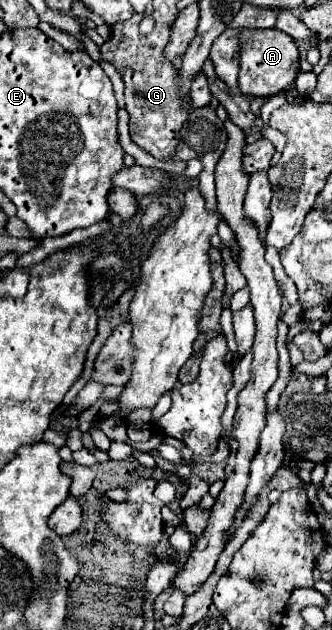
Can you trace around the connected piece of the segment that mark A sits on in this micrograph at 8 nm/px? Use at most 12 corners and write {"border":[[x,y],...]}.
{"border":[[243,29],[239,91],[271,97],[299,73],[295,41]]}

